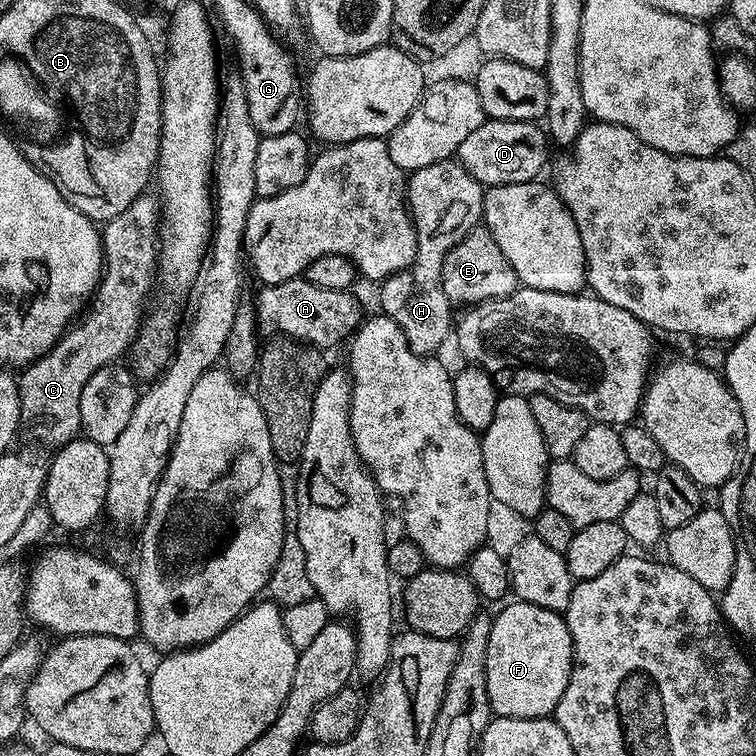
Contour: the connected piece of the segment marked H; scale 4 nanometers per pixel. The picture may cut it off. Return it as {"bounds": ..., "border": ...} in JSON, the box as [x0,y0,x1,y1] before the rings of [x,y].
{"bounds":[378,158,485,356],"border":[[[456,158],[422,166],[407,177],[406,199],[416,231],[416,257],[411,268],[387,276],[379,281],[378,288],[379,311],[406,334],[406,342],[410,342],[414,354],[432,356],[447,340],[449,343],[453,335],[454,305],[442,290],[442,262],[446,254],[481,223],[485,191],[485,185],[479,184]]]}

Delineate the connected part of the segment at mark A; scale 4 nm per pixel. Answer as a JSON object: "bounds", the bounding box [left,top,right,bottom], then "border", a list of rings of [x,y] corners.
{"bounds":[254,278,362,350],"border":[[[306,278],[270,284],[259,290],[261,292],[254,299],[254,307],[261,333],[279,333],[281,337],[310,344],[313,348],[329,350],[339,340],[347,341],[362,323],[360,304],[352,297],[351,291],[322,290],[322,286],[314,286]]]}

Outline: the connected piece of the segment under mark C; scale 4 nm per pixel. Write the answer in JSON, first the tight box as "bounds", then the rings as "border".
{"bounds":[18,194,160,446],"border":[[[145,194],[103,225],[104,270],[86,311],[46,355],[27,365],[18,376],[20,419],[34,439],[51,446],[73,439],[81,431],[82,390],[98,370],[115,365],[116,359],[131,349],[146,315],[144,299],[151,294],[158,276],[160,221],[157,197]]]}

